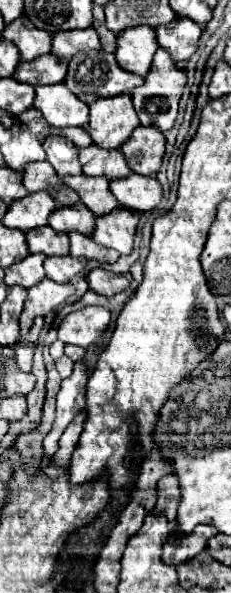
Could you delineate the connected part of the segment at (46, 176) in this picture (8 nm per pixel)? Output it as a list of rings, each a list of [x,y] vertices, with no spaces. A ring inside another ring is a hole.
[[[48,161],[26,165],[24,187],[28,193],[48,193],[56,199],[58,205],[72,205],[78,201],[76,191],[62,183],[62,179],[56,175],[54,167]]]

